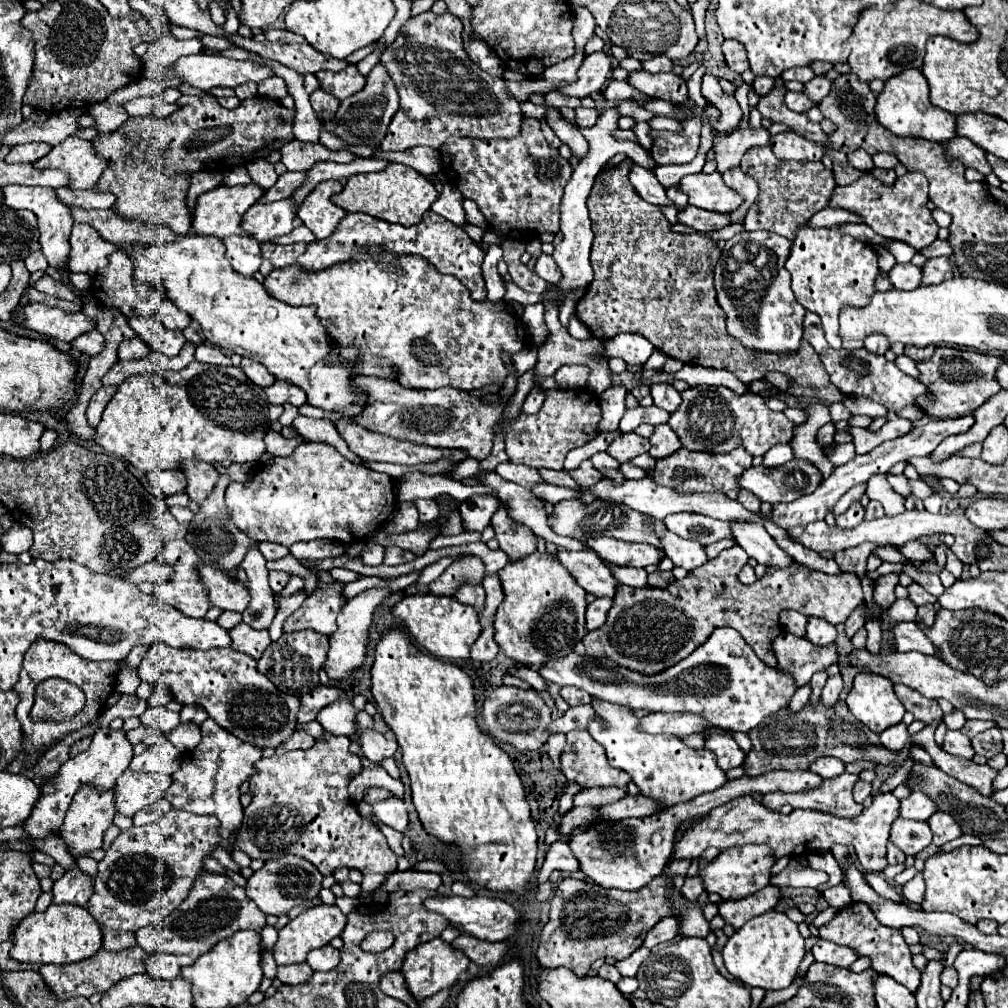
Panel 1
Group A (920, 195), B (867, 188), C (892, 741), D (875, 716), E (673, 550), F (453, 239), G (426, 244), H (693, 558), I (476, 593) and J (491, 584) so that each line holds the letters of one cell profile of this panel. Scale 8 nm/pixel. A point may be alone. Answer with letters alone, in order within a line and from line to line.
A B
C
D
E H
F G
I
J

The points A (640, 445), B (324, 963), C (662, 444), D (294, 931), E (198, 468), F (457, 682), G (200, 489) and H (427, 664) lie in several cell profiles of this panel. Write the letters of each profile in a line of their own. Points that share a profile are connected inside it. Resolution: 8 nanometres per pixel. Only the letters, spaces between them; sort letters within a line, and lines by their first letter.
A
B
C
D
E G
F H

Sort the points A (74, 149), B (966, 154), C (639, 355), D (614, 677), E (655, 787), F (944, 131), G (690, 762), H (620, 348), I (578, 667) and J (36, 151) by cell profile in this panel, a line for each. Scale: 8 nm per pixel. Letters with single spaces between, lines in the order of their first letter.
A
B
C H
D I
E G
F
J

